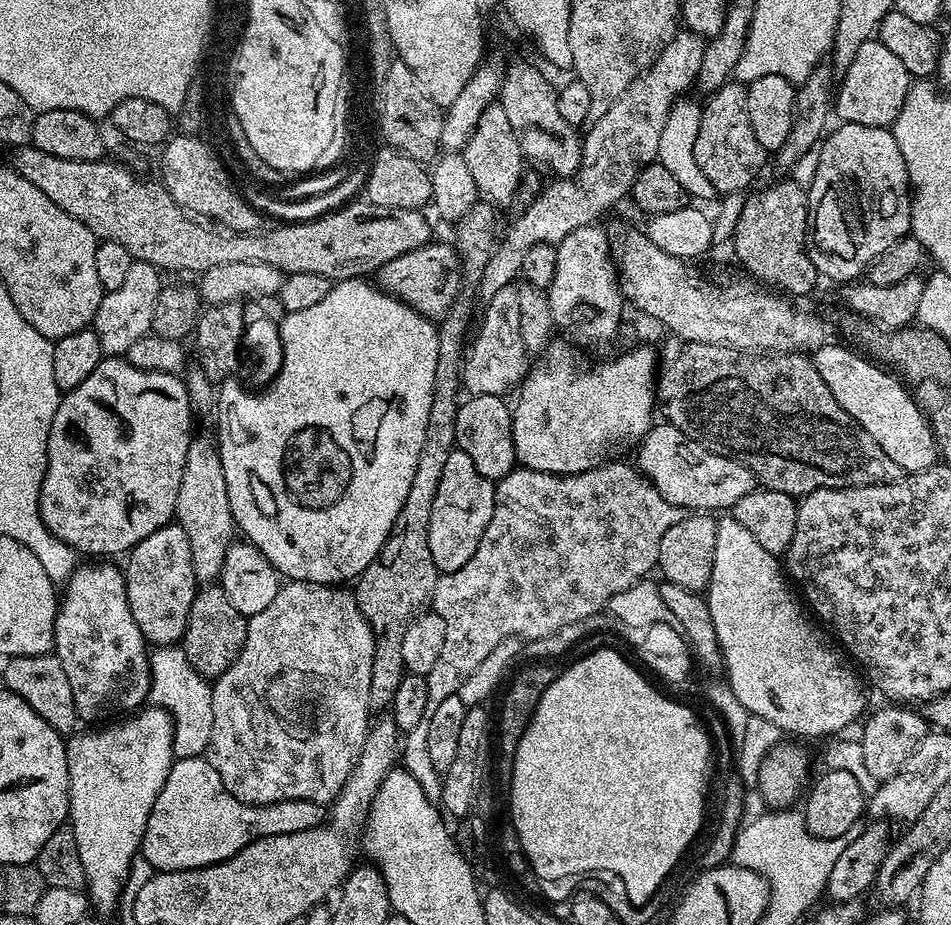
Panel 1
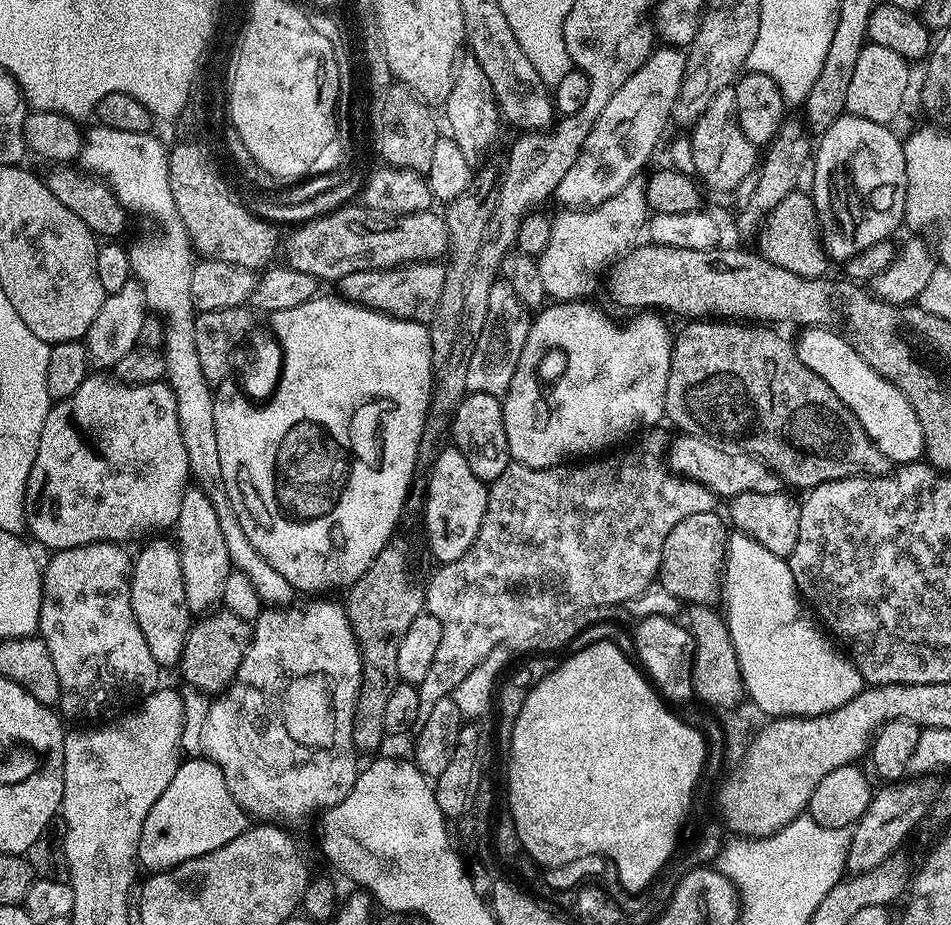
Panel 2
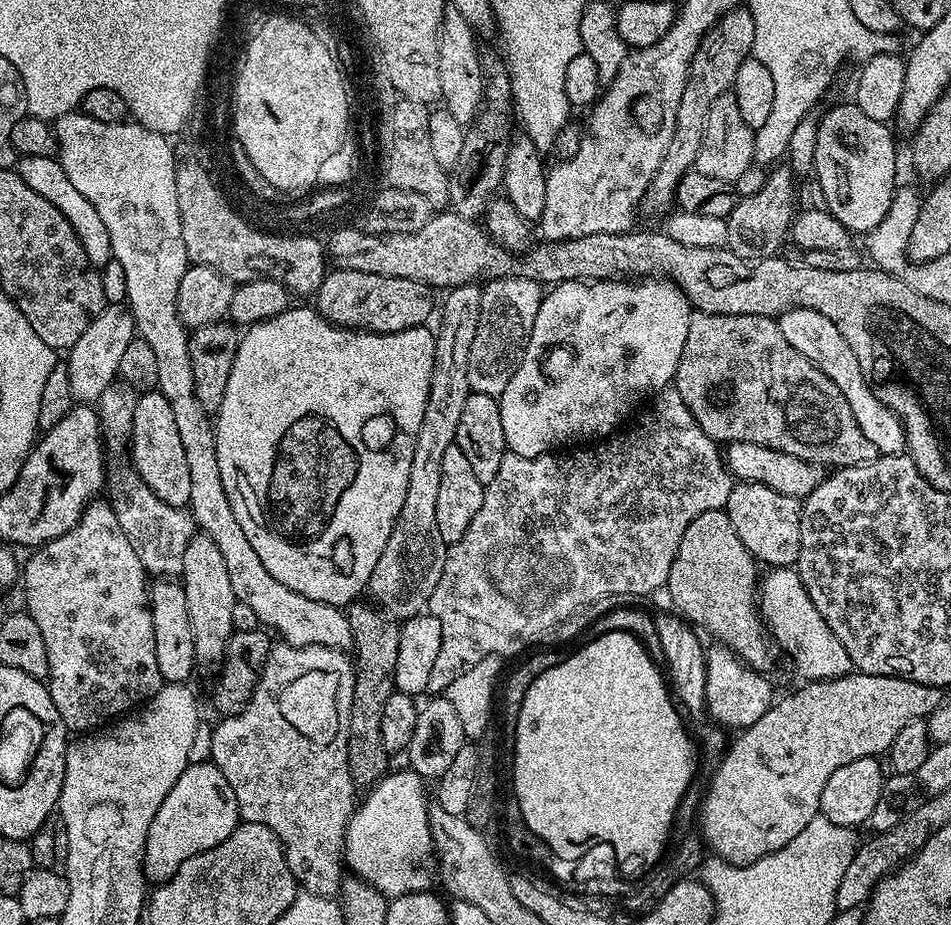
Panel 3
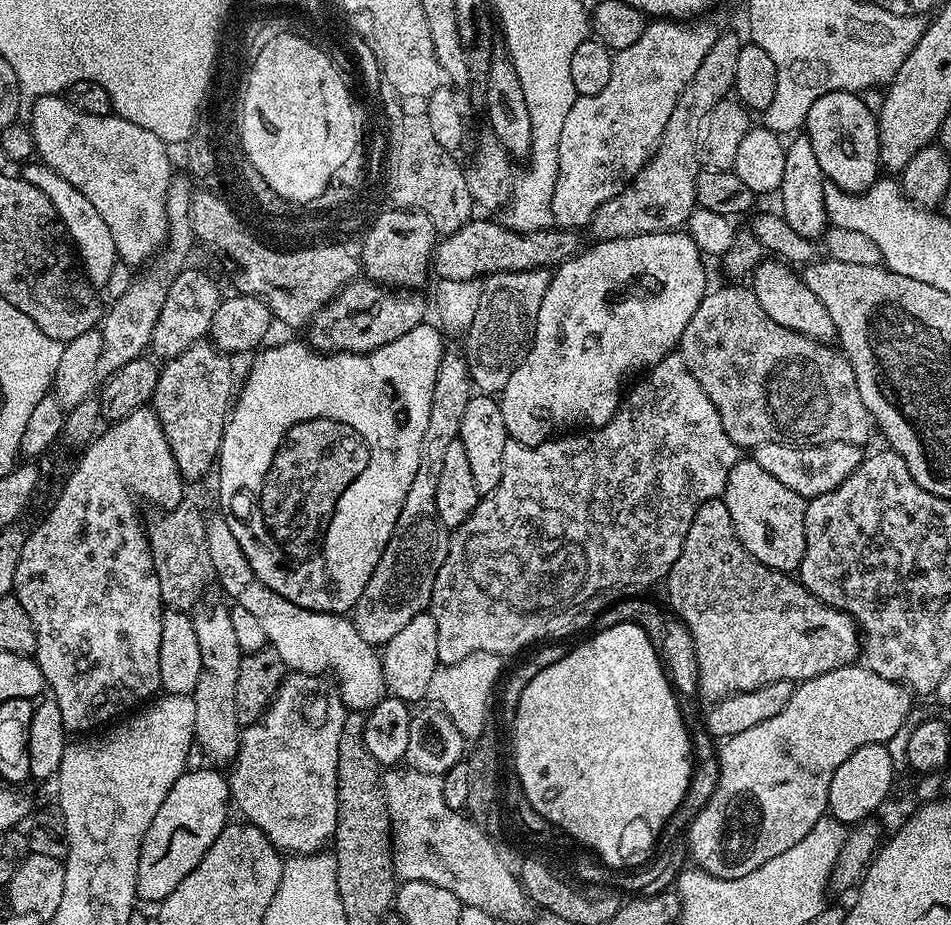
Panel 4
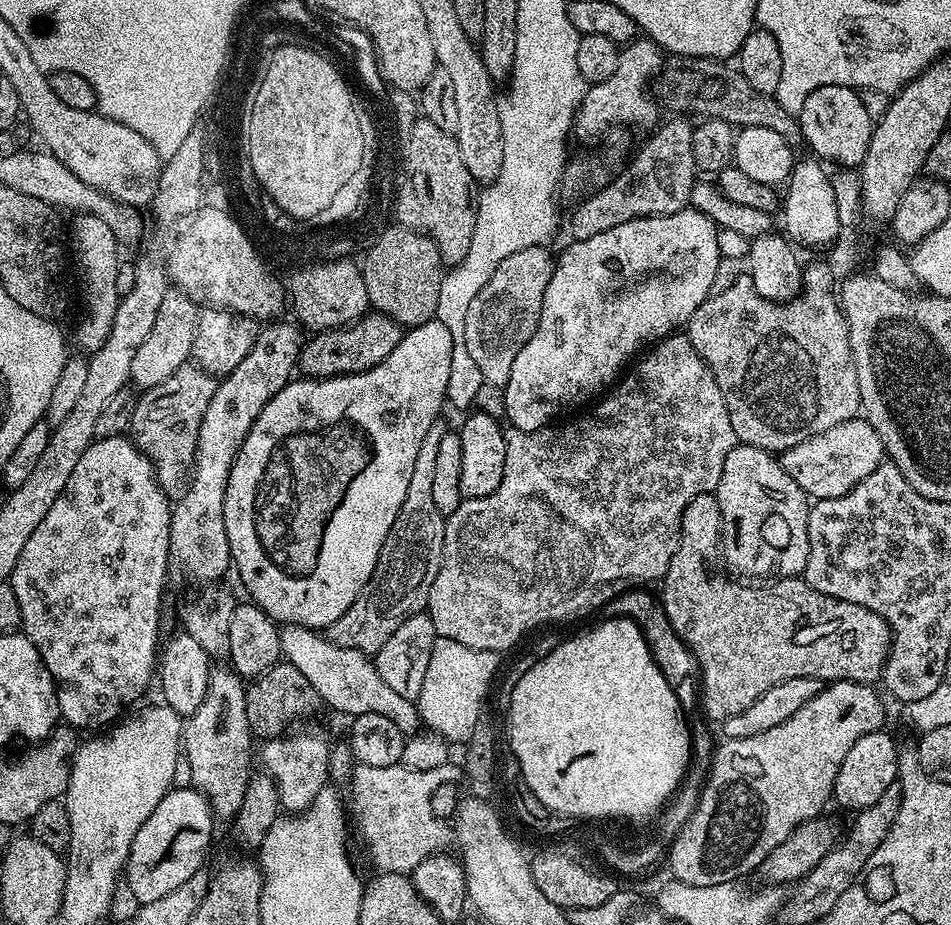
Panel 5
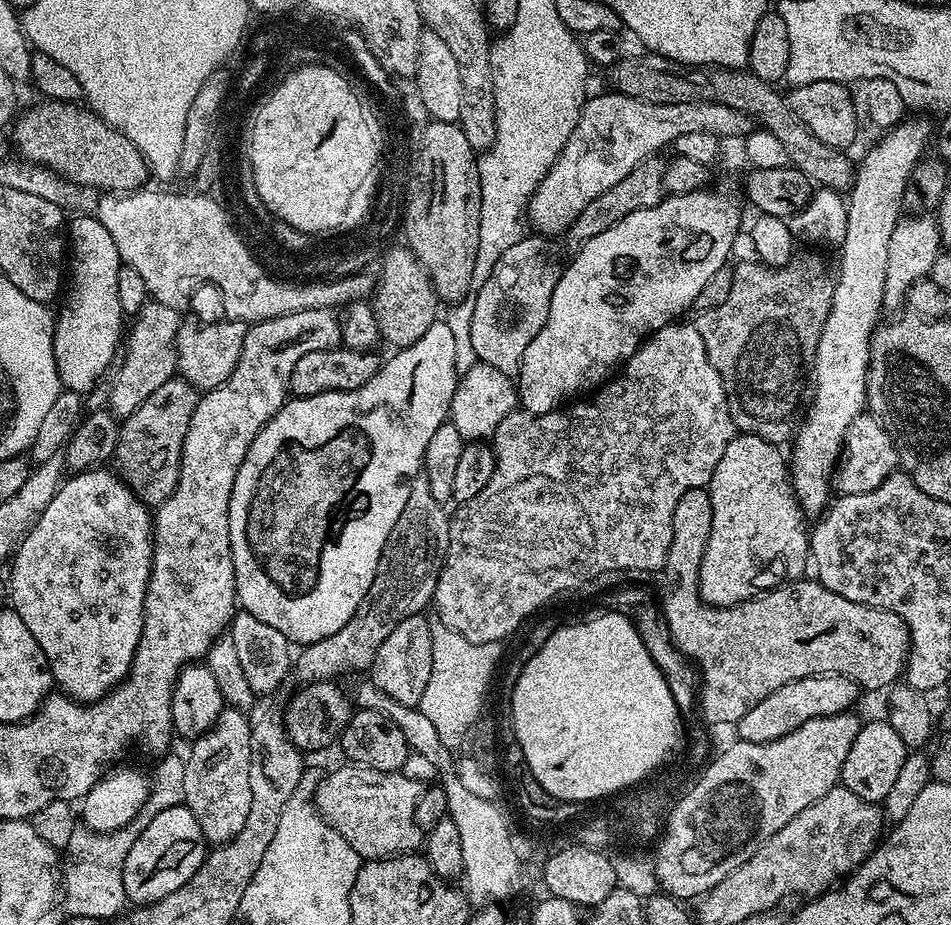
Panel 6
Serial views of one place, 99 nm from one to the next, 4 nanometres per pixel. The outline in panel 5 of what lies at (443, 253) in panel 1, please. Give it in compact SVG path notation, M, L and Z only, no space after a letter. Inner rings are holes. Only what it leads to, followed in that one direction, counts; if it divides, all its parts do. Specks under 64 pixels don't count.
M369 311L361 320L345 328L325 328L309 335L300 350L298 372L309 380L325 380L335 376L349 376L370 370L388 357L390 350L402 342L405 327L386 314Z

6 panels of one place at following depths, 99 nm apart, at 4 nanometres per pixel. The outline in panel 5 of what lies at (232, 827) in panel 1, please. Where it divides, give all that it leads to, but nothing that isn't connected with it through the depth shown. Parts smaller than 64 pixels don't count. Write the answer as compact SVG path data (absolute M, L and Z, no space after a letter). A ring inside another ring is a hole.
M195 786L173 787L162 798L162 802L154 806L154 814L150 814L150 818L142 822L142 830L134 834L128 862L122 873L140 905L166 898L170 890L178 890L182 882L186 882L195 872L205 867L204 855L207 854L208 843L212 840L212 823L214 817L208 799Z

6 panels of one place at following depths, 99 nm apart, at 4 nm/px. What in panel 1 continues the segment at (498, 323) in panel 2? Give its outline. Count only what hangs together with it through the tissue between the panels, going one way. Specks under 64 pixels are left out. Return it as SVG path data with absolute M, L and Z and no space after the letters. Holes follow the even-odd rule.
M509 286L498 290L498 294L487 300L483 307L484 317L480 320L476 341L469 352L467 349L462 360L462 388L468 396L504 398L526 375L526 349L522 342L522 314L518 311L518 287Z

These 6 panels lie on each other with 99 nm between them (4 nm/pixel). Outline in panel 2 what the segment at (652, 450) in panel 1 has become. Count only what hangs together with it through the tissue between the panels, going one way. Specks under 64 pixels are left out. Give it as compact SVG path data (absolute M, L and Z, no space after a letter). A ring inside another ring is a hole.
M680 434L677 437L672 446L672 454L668 456L671 467L685 477L707 485L717 497L731 498L747 492L774 494L781 491L782 479L779 473L773 471L759 455L739 443L721 442L703 434Z

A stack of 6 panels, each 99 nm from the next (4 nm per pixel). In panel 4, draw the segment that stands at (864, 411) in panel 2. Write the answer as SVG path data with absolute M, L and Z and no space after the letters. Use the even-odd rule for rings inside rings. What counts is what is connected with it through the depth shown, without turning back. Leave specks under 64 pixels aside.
M765 258L750 277L752 293L758 298L762 310L778 322L778 326L786 326L786 330L794 330L798 334L808 336L812 340L828 342L836 335L834 322L830 322L830 314L818 302L818 298L806 286L803 275L793 265L775 258Z

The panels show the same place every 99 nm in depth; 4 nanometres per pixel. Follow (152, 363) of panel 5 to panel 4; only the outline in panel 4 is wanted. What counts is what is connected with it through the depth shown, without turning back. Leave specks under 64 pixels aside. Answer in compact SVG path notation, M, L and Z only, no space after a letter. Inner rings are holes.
M192 266L185 267L178 278L174 278L170 290L166 290L166 302L162 302L162 310L154 326L151 355L167 362L182 354L182 350L186 350L194 342L205 339L212 331L214 310L218 310L221 299L222 291L206 273L199 272Z

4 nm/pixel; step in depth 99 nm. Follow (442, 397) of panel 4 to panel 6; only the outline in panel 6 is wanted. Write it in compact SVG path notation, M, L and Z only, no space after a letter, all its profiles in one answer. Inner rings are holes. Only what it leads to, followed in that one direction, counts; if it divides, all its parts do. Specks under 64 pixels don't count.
M422 474L415 476L410 486L410 498L406 498L406 506L402 506L402 514L398 514L398 522L394 522L394 530L390 530L386 546L382 546L374 582L354 618L350 618L342 630L330 634L330 638L303 645L295 653L290 676L293 681L297 680L297 685L340 678L336 676L343 672L371 669L378 646L390 638L394 626L406 618L421 615L424 607L433 603L440 568L444 565L444 555L450 542L450 516L444 511L445 505L430 494L430 482L426 482Z

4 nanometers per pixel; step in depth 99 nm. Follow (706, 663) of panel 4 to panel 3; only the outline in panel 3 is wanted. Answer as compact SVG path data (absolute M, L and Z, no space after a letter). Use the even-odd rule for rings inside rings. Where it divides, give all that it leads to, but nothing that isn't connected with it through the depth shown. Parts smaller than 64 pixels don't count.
M711 508L710 510L706 510L706 514L698 514L698 518L694 518L694 522L690 522L690 526L686 526L686 534L682 534L682 542L678 546L678 554L674 558L674 566L670 566L670 574L668 575L666 586L670 590L673 609L675 609L677 613L680 611L681 614L685 616L683 619L687 621L689 625L695 626L697 629L705 628L705 630L713 636L711 639L715 641L715 643L725 644L735 656L740 657L745 664L749 664L752 668L757 670L768 670L768 667L772 664L772 652L768 649L770 640L766 635L766 625L758 607L758 572L756 576L756 568L758 569L756 557L750 554L750 550L746 550L742 538L738 538L738 530L734 530L734 522L730 522L727 511L723 508Z

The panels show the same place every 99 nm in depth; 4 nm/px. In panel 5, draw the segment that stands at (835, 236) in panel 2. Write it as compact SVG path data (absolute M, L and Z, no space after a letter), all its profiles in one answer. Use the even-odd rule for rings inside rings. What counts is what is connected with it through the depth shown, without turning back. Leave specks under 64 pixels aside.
M827 84L810 94L806 102L802 102L802 110L798 113L800 136L821 161L836 164L840 168L855 169L866 158L866 150L870 146L870 138L874 127L874 116L868 113L864 100L855 88L847 88L844 84Z

